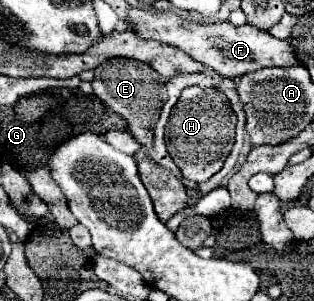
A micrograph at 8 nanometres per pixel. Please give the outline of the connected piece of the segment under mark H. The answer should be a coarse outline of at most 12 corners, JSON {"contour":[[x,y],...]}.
{"contour":[[187,86],[165,142],[187,180],[223,168],[237,116],[225,92]]}

